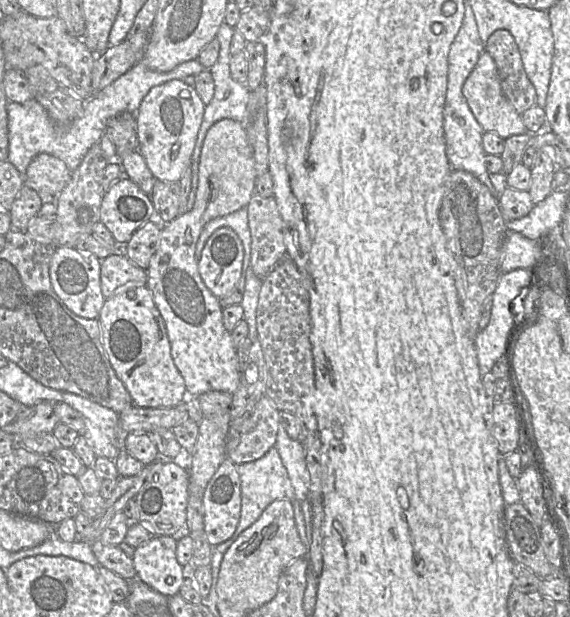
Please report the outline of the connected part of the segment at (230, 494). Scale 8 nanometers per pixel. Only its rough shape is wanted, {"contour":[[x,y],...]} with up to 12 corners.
{"contour":[[227,457],[202,496],[212,547],[230,539],[241,484]]}

